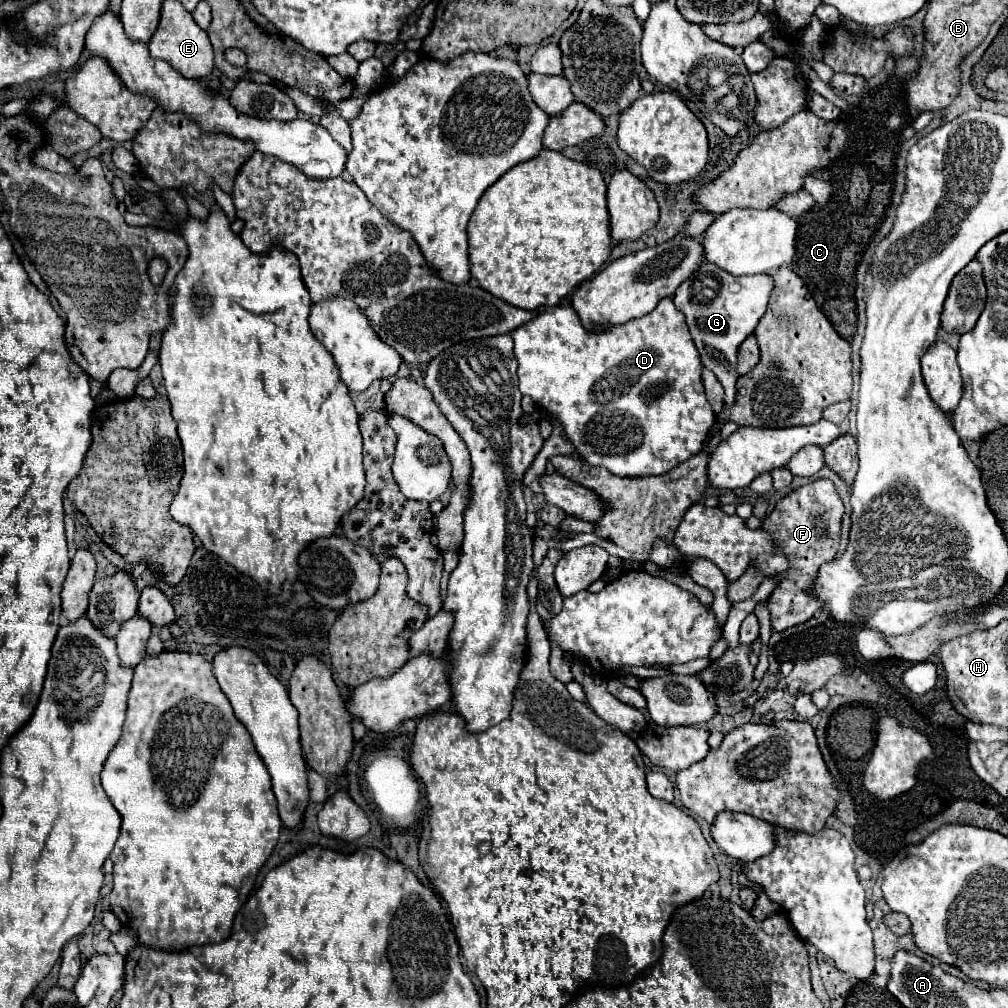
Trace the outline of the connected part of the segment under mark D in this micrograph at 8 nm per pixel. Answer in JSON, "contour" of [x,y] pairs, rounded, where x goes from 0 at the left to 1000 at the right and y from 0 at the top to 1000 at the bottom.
{"contour":[[[658,296],[652,302],[652,306],[638,315],[630,315],[630,317],[624,317],[616,323],[608,323],[608,325],[600,325],[600,327],[588,327],[588,329],[584,329],[584,327],[580,327],[580,323],[576,323],[574,312],[568,306],[551,304],[551,306],[539,306],[537,310],[527,319],[523,319],[523,321],[519,321],[519,323],[515,323],[507,329],[507,333],[511,337],[511,355],[515,359],[515,369],[513,369],[515,371],[515,387],[517,387],[517,391],[527,393],[529,399],[535,405],[545,409],[559,423],[559,429],[563,431],[563,435],[570,442],[570,448],[582,460],[598,462],[610,472],[636,474],[636,472],[646,472],[646,470],[660,470],[666,464],[670,464],[672,460],[680,458],[682,454],[686,454],[688,450],[697,446],[697,438],[701,437],[703,427],[709,421],[709,411],[703,403],[703,397],[701,397],[701,391],[699,391],[699,385],[697,385],[693,349],[691,349],[689,341],[686,339],[678,312],[674,312],[674,308],[670,306],[666,296]]]}

